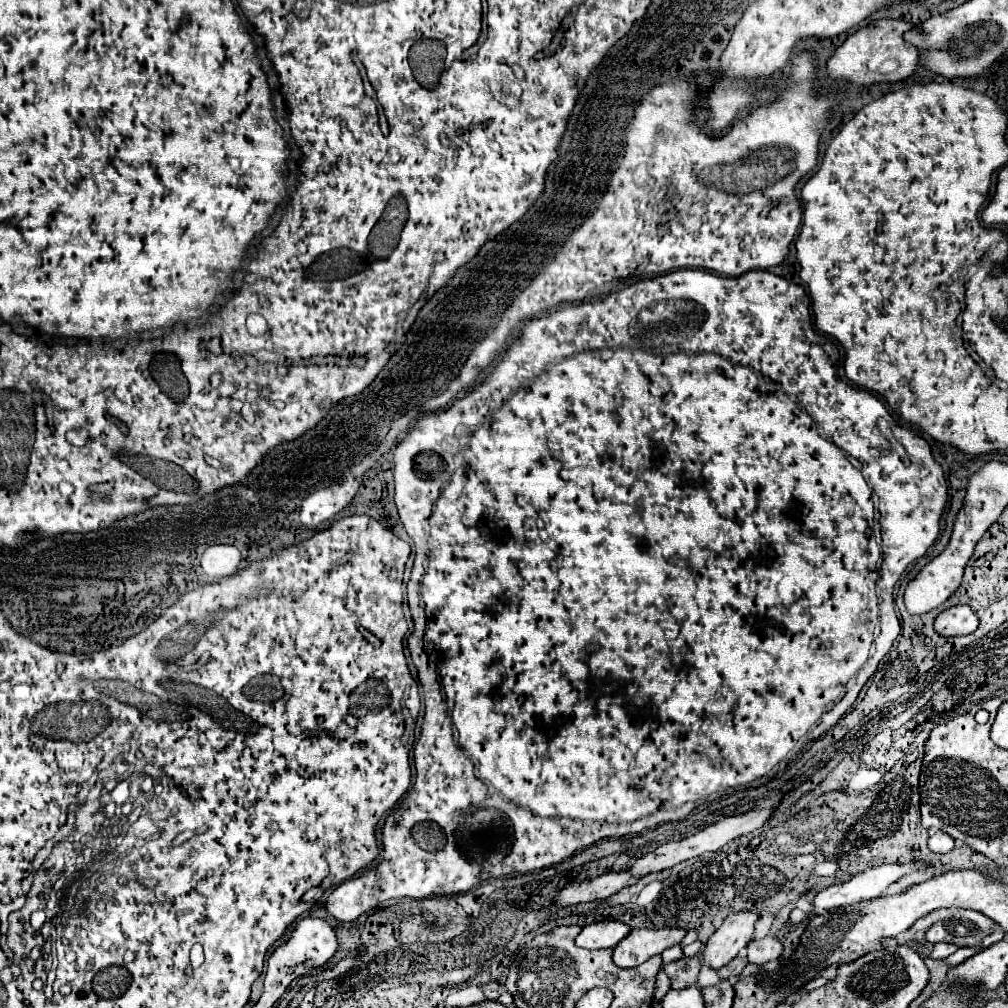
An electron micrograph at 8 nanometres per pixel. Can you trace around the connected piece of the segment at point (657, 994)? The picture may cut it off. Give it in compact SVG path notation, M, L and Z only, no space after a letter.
M661 971L661 973L659 973L659 977L657 977L657 983L655 983L654 1001L661 1001L670 988L669 977L667 977L667 975Z

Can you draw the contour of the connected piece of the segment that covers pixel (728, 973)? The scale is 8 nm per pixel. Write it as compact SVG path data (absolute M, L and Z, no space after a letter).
M735 957L731 963L727 963L727 965L723 965L721 969L717 969L717 975L719 975L721 979L737 979L737 977L741 975L741 971L743 971L745 965L747 965L747 963L745 963L741 957Z

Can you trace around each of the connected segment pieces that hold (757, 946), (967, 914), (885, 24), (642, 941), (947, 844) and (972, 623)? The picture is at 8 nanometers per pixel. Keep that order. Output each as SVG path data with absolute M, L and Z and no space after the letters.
M763 937L763 939L753 939L747 945L749 951L749 963L753 965L765 965L769 961L775 961L783 955L783 943L775 937Z
M957 911L951 919L937 921L925 933L929 943L953 943L957 947L979 947L979 943L991 935L995 921L979 911Z
M879 19L859 29L833 53L827 61L827 75L831 81L849 81L855 85L873 83L897 83L909 77L917 69L917 49L903 41L903 33L911 29L911 23L903 19Z
M631 929L631 933L613 947L613 963L619 967L637 967L667 947L679 945L683 937L683 929Z
M935 831L935 833L931 833L931 837L929 837L929 849L931 849L933 853L945 855L945 853L949 853L949 851L953 849L953 839L947 837L943 831Z
M955 605L945 611L941 611L935 619L935 631L943 637L955 637L955 635L969 635L977 629L979 619L967 605Z

